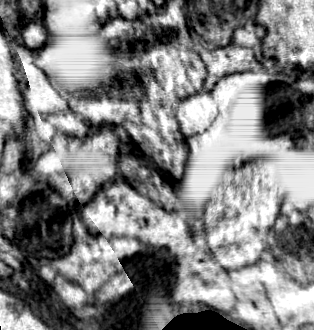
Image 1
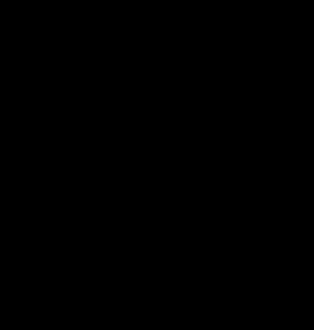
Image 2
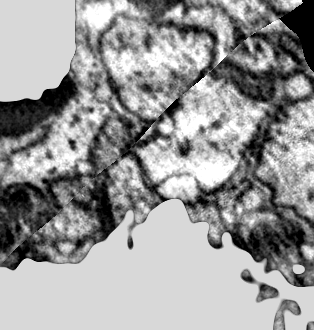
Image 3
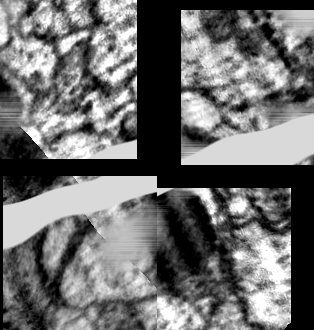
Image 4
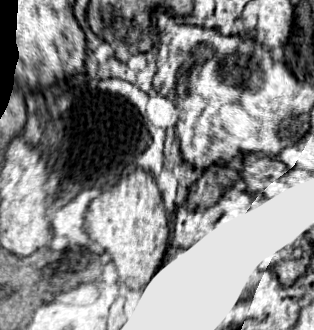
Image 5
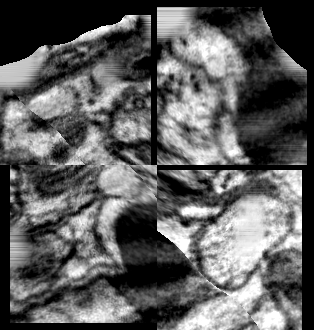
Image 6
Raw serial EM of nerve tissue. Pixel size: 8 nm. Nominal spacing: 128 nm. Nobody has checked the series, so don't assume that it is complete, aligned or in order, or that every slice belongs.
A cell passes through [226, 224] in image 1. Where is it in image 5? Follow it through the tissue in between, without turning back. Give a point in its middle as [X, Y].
[132, 222]

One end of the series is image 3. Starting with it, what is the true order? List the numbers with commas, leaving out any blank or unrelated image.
3, 1, 6, 5, 4

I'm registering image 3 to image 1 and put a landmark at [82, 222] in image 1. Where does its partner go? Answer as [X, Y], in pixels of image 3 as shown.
[54, 202]

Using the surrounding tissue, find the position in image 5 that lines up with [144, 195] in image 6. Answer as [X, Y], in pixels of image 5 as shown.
[149, 131]

